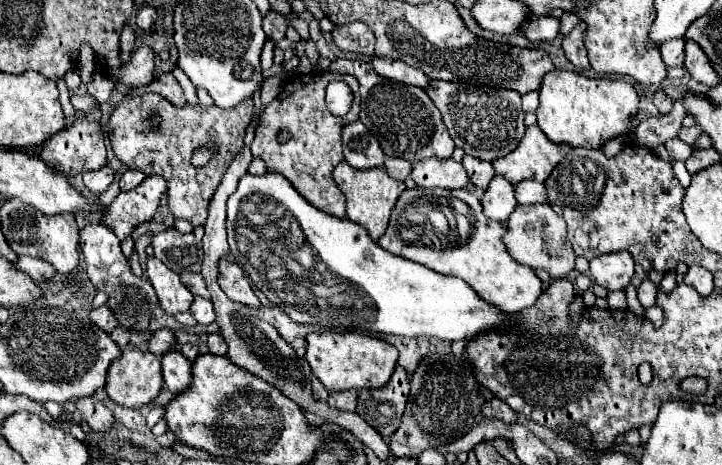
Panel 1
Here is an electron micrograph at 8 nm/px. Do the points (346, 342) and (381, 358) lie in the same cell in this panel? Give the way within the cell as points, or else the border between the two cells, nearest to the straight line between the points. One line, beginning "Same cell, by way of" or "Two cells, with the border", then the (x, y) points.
Same cell, by way of (378, 351)

